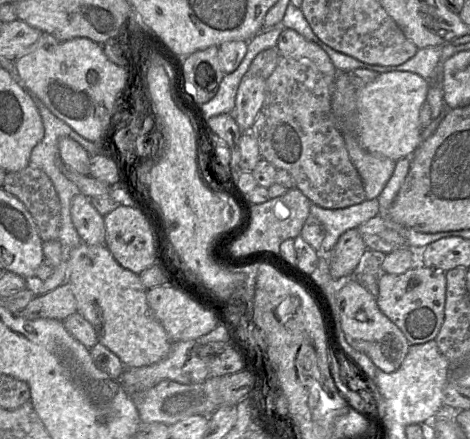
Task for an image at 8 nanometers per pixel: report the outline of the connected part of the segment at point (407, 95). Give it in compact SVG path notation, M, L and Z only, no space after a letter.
M409 71L380 73L375 81L357 89L357 137L369 152L393 161L410 158L422 142L420 109L431 83Z

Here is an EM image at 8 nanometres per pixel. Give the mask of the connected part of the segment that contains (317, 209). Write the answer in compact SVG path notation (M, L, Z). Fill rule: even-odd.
M378 198L366 199L359 204L341 209L327 209L311 203L310 214L324 225L325 237L319 252L326 255L342 234L349 229L358 228L379 214L379 201Z

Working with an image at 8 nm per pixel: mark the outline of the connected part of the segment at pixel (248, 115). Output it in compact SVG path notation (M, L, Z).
M247 73L243 76L236 94L232 113L239 128L249 132L262 108L265 99L266 79Z

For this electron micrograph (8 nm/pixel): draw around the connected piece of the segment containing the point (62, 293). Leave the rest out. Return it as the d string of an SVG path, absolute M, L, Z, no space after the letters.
M64 283L56 289L40 296L36 296L25 309L19 313L13 313L26 320L40 318L64 320L77 313L77 303L71 287Z

